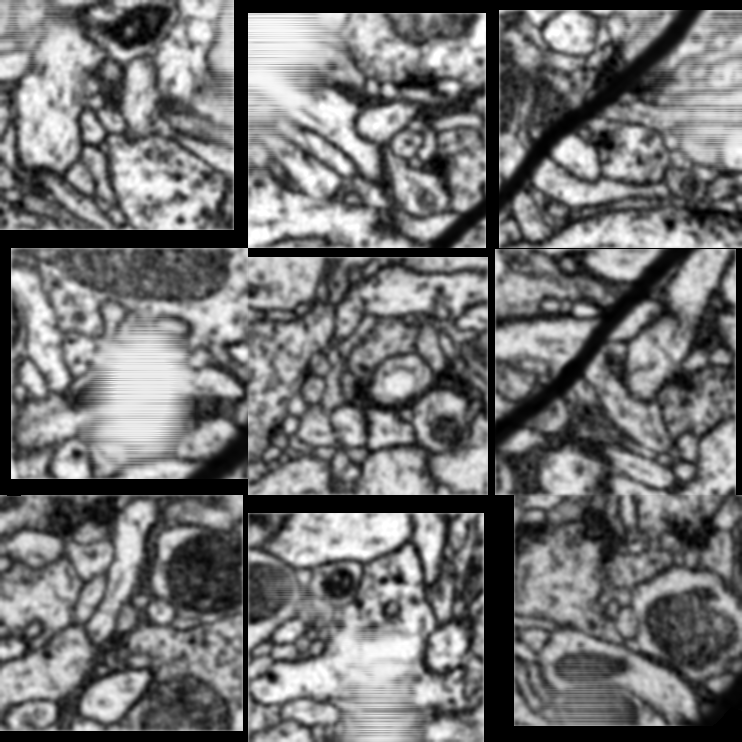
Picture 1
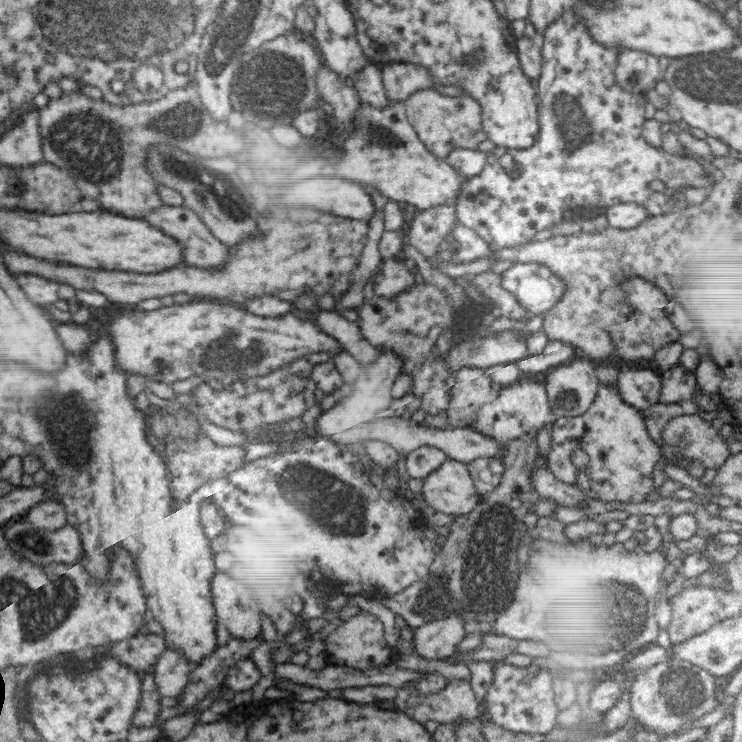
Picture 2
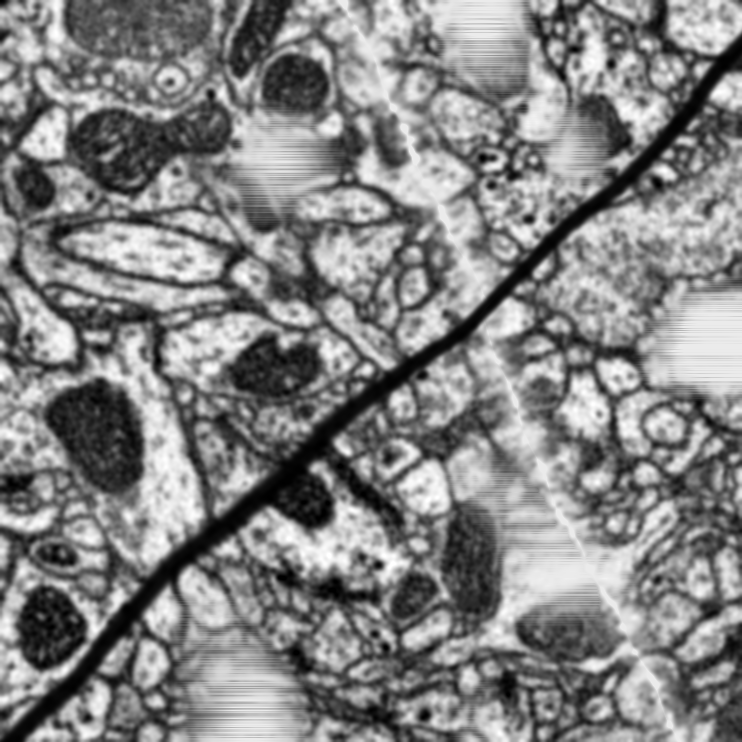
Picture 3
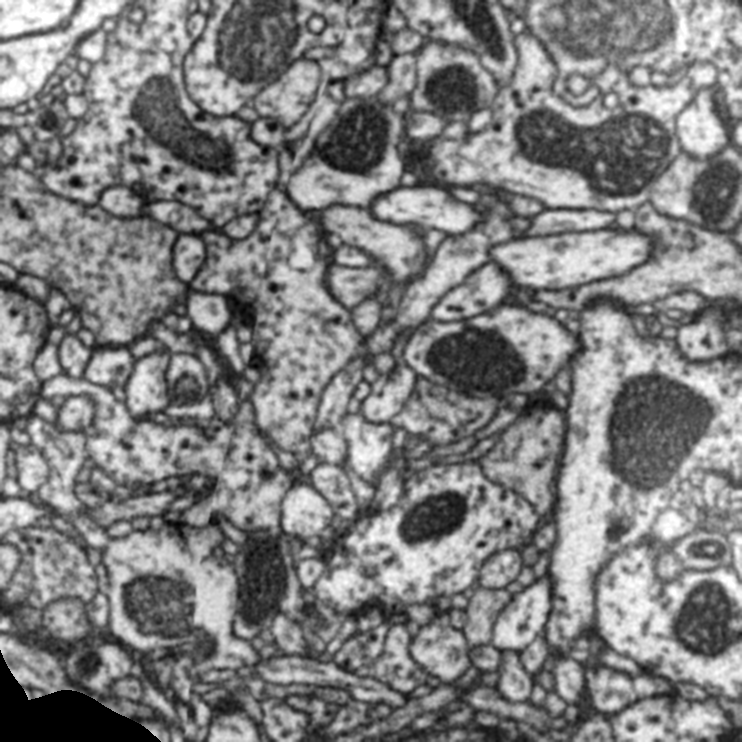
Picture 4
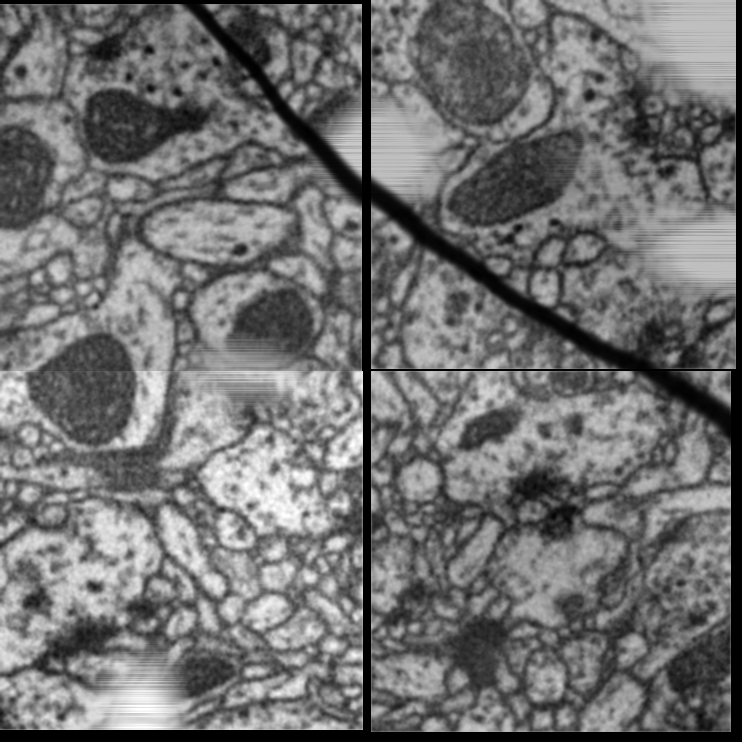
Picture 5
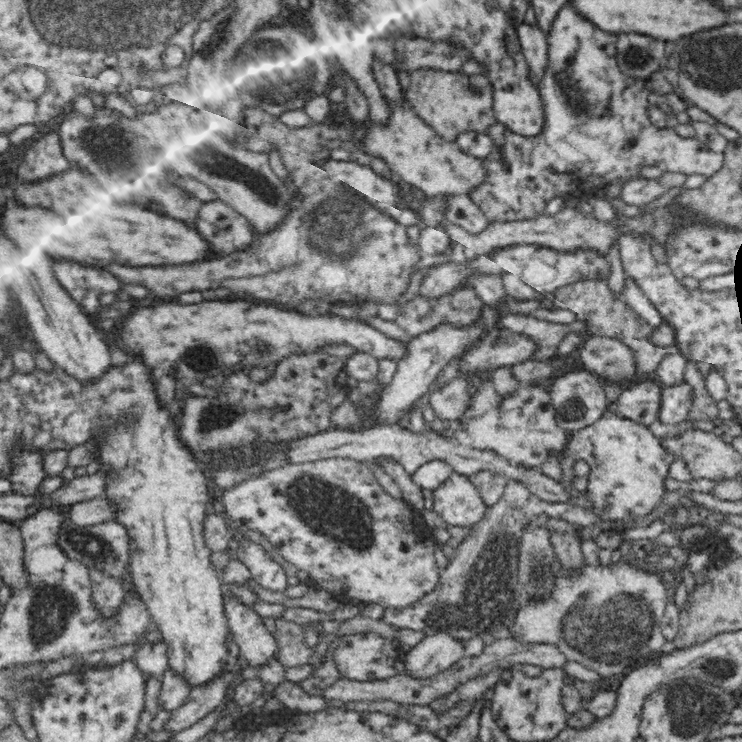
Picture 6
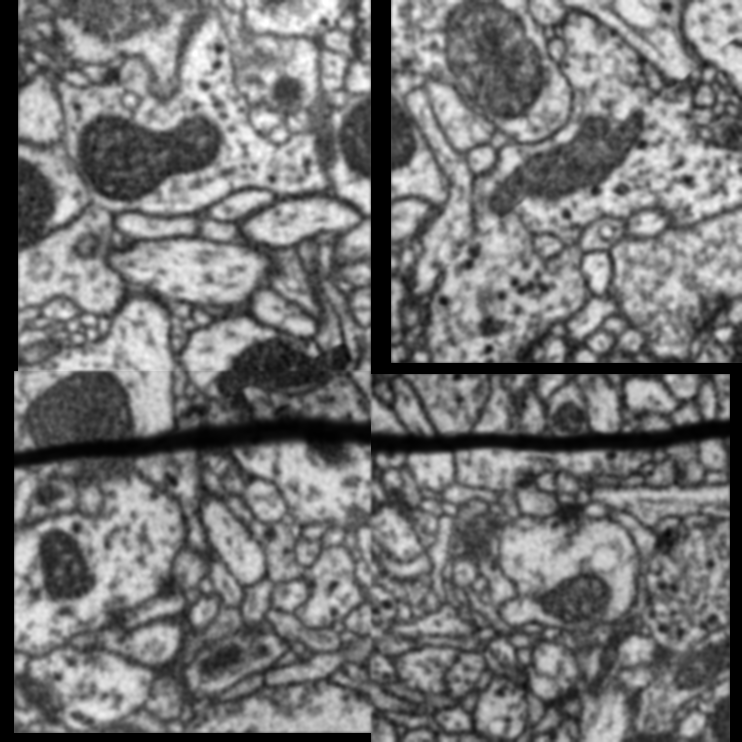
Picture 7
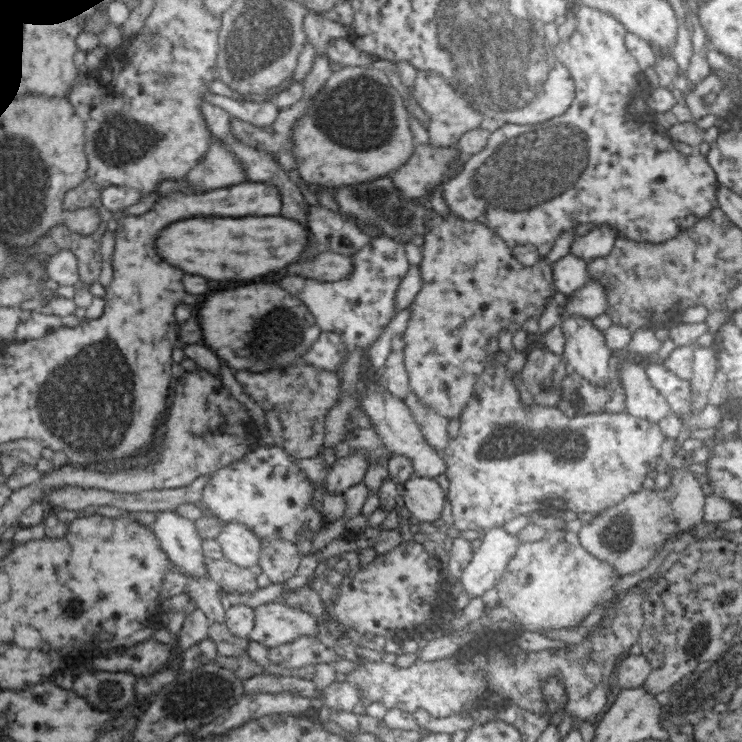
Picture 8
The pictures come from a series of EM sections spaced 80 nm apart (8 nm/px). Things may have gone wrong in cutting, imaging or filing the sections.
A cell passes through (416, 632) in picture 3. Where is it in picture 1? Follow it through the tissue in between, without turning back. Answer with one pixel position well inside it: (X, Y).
(576, 156)

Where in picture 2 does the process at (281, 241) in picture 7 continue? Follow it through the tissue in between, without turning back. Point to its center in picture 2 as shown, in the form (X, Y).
(341, 198)

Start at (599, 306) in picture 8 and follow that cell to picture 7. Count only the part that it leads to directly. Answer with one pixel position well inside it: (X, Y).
(590, 319)

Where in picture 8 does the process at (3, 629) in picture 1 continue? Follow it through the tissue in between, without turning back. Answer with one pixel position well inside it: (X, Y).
(451, 117)

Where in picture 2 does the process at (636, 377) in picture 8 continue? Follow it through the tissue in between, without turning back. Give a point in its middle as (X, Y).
(693, 437)

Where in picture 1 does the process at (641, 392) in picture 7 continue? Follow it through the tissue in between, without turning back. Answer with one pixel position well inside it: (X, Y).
(383, 428)

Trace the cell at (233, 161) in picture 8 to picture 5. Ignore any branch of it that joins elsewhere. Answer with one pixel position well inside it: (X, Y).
(199, 177)

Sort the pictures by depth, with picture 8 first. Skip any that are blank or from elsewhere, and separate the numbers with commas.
8, 5, 7, 4, 3, 2, 6, 1

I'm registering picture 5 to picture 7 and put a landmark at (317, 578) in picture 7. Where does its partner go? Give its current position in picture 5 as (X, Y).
(285, 603)

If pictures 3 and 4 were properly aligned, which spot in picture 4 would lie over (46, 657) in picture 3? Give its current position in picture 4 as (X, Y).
(710, 652)

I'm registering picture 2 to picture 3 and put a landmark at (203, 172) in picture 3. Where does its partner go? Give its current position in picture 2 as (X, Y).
(177, 167)

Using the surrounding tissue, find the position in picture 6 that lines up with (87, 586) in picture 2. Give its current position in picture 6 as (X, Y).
(94, 597)

